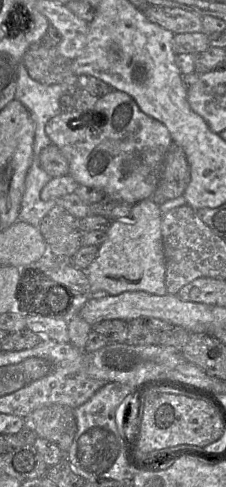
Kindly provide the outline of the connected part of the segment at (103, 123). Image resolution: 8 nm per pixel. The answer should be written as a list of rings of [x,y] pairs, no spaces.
[[[116,89],[99,97],[94,107],[89,111],[80,111],[74,109],[71,111],[63,111],[57,114],[47,122],[45,131],[52,144],[56,145],[66,158],[69,164],[69,175],[72,176],[79,185],[85,185],[91,188],[99,189],[103,191],[106,196],[111,196],[118,201],[121,201],[121,203],[129,204],[136,204],[144,199],[152,197],[161,176],[166,152],[173,142],[168,129],[160,121],[146,115],[129,94]]]

